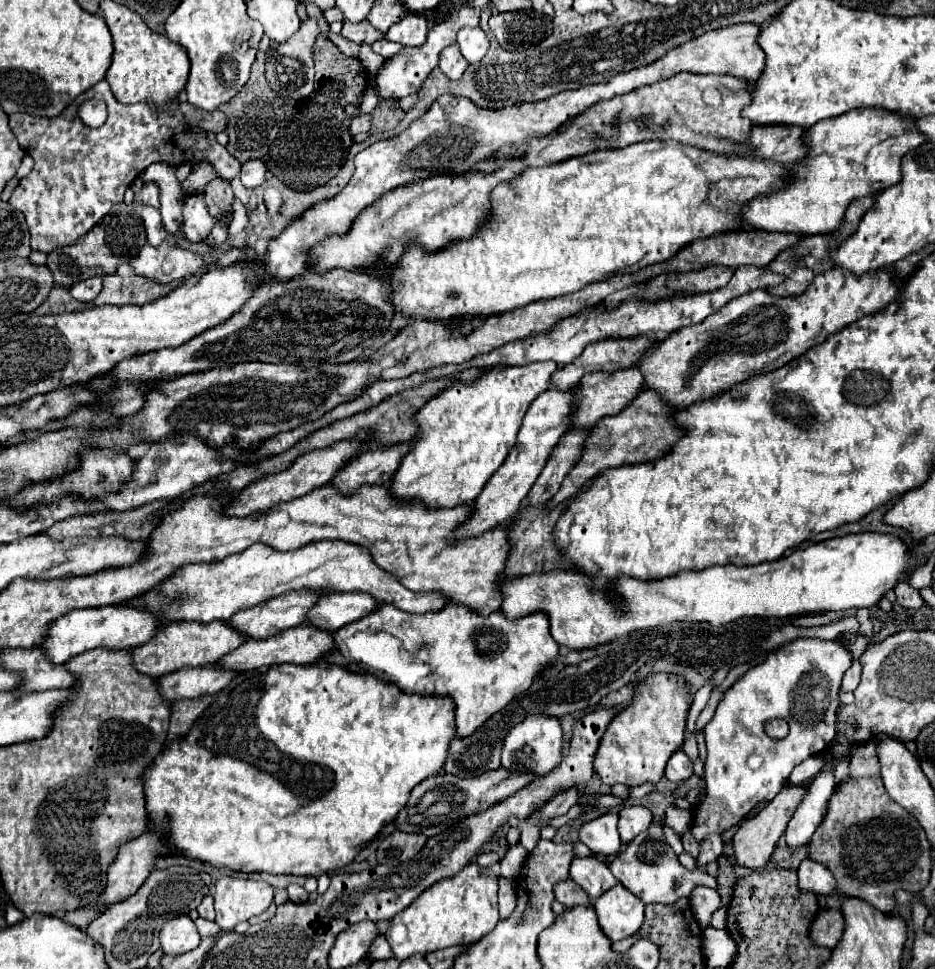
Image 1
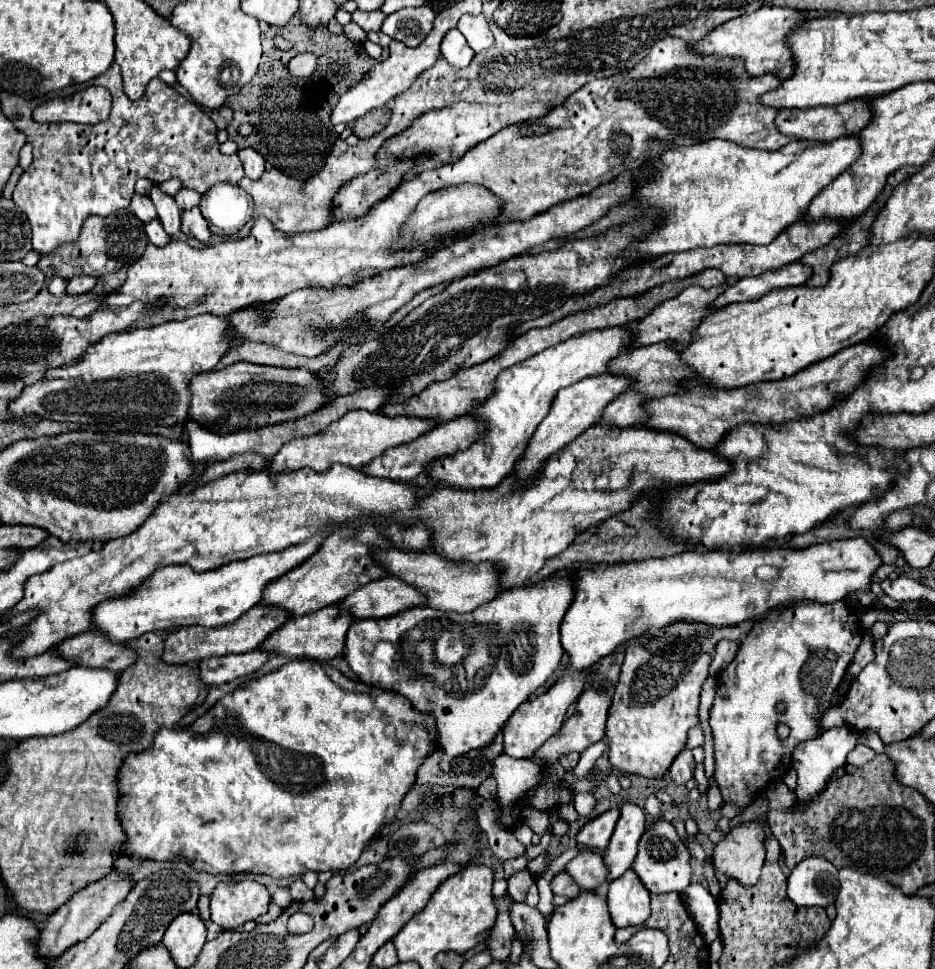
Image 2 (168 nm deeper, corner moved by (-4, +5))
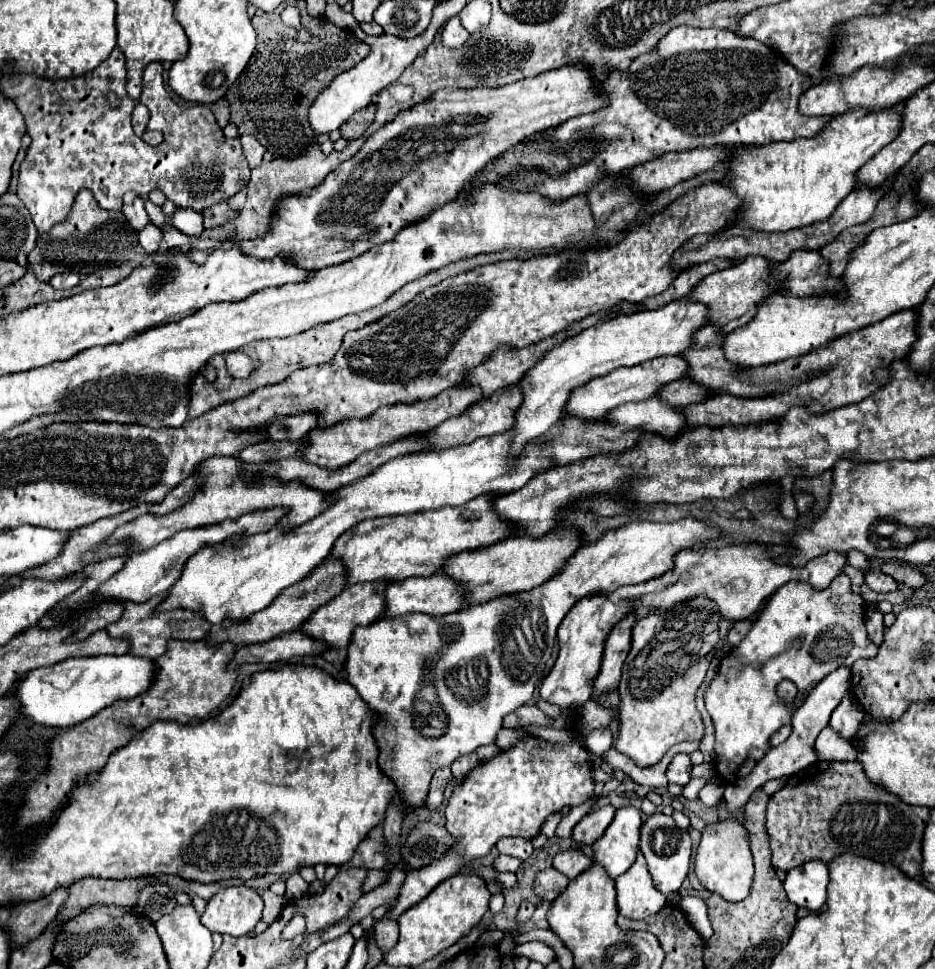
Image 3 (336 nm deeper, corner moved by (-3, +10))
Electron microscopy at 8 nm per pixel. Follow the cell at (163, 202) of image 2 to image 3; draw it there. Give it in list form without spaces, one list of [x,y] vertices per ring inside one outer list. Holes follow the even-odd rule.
[[[146,200],[146,212],[148,212],[150,222],[152,222],[154,226],[160,228],[160,226],[166,222],[166,216],[162,214],[162,208],[160,208],[160,206],[154,206],[150,200]]]

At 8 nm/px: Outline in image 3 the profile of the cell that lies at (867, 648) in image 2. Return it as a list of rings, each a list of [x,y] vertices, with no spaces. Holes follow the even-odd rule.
[[[870,606],[866,612],[866,630],[868,630],[870,640],[876,646],[880,646],[884,640],[884,622],[882,620],[884,620],[884,614],[876,606]]]

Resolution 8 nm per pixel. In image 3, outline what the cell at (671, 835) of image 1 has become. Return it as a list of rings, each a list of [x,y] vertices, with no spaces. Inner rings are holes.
[[[642,852],[638,854],[630,870],[626,870],[622,876],[616,878],[616,890],[618,890],[620,914],[632,920],[648,918],[658,910],[662,910],[666,904],[666,896],[660,894],[652,884]]]

